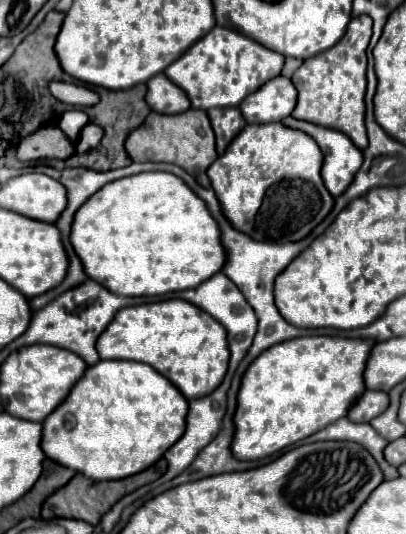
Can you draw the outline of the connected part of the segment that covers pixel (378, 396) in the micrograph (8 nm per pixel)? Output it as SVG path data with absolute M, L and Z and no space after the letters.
M366 390L356 404L348 412L350 422L370 422L378 414L382 414L388 408L388 394L386 392L376 392L376 390Z

